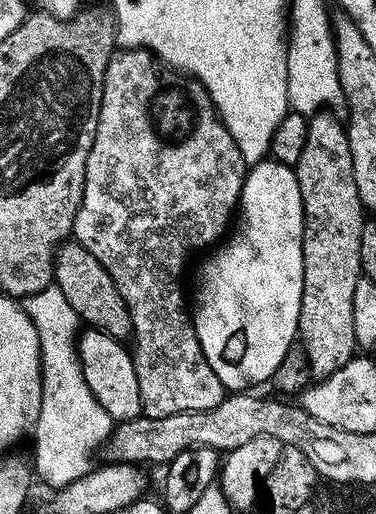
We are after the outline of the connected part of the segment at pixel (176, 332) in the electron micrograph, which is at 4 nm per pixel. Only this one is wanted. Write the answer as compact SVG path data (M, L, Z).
M126 48L114 51L113 57L107 62L105 77L101 83L101 109L97 115L95 142L91 146L91 154L87 158L83 198L73 223L72 235L75 237L76 243L91 250L91 254L95 254L95 258L99 258L99 262L103 262L103 266L107 270L107 274L111 274L115 286L119 286L119 294L123 294L123 302L131 314L131 326L133 327L131 355L135 366L135 378L139 378L141 411L151 418L167 418L167 414L183 414L183 410L211 410L215 406L219 406L219 402L223 402L226 398L227 389L223 386L223 382L219 382L219 374L215 374L215 370L211 370L211 366L199 346L199 338L193 329L193 321L187 308L185 312L185 296L181 293L181 275L185 272L185 259L192 252L197 252L200 248L207 247L208 244L216 245L230 231L231 221L241 202L246 171L247 165L243 154L239 154L239 146L235 146L231 134L225 129L225 124L213 106L213 99L209 97L207 90L198 80L182 74L176 68L170 68L165 61L157 59L152 52L144 48Z

